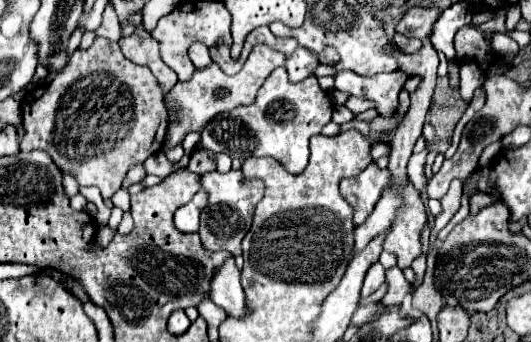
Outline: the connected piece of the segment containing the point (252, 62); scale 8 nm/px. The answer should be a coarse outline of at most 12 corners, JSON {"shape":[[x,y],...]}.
{"shape":[[257,45],[233,77],[195,69],[165,95],[175,115],[163,147],[215,115],[251,105],[281,53]]}

